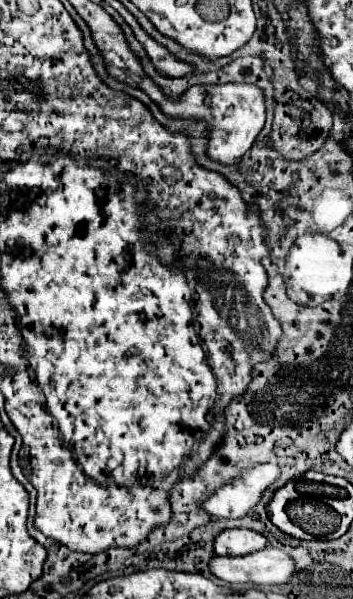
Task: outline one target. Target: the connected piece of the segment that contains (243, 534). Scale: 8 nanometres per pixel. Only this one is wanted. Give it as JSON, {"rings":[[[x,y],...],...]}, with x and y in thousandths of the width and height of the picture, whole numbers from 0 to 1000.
{"rings":[[[663,881],[663,885],[635,885],[612,902],[606,902],[606,918],[618,928],[697,928],[731,918],[748,918],[759,912],[759,902],[697,881]]]}

